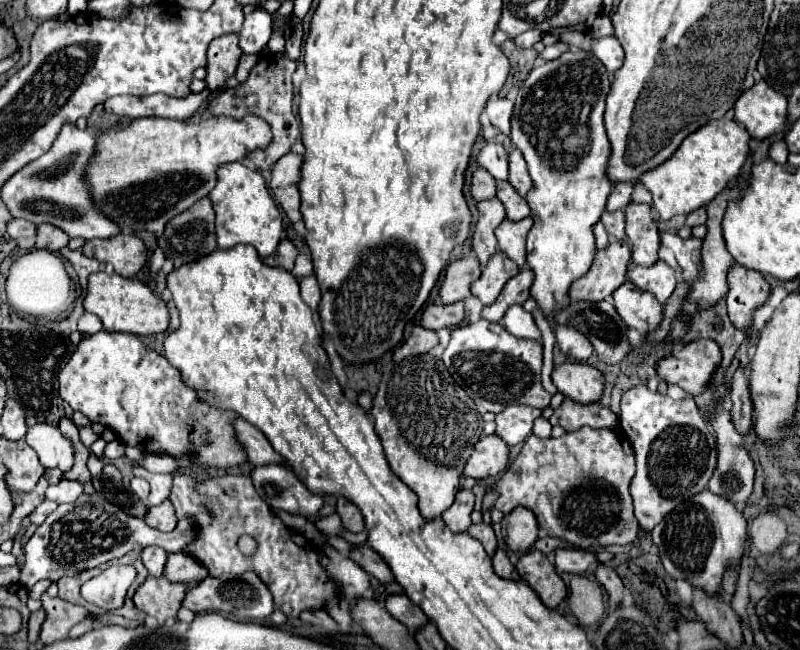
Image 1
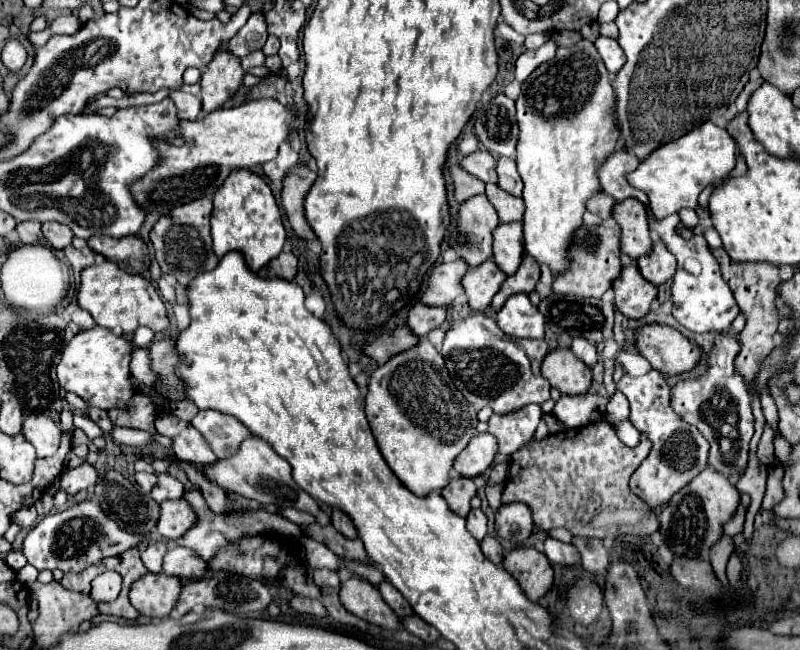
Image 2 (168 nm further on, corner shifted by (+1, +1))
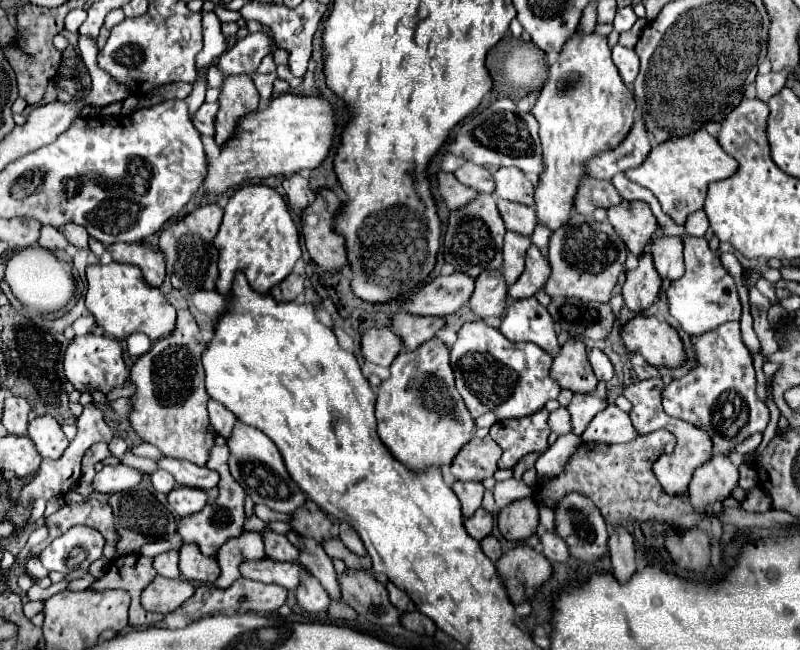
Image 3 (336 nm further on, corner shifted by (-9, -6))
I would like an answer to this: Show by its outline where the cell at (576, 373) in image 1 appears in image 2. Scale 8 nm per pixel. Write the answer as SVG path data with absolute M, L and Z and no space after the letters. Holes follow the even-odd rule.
M569 349L551 351L543 361L541 373L551 383L551 387L565 395L585 395L593 381L591 369Z

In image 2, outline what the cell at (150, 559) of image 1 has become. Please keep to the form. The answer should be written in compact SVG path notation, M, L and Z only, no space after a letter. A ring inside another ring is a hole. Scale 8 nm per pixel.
M151 543L151 545L147 545L147 549L141 553L143 565L151 573L161 573L161 565L163 565L165 553L167 553L167 545L165 543Z

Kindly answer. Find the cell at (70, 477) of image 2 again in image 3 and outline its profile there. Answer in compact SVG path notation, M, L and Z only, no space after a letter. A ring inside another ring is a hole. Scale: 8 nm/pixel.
M115 464L115 466L103 466L101 472L97 472L93 480L93 488L101 494L113 494L121 490L133 490L139 486L143 480L145 472L125 466L125 464Z

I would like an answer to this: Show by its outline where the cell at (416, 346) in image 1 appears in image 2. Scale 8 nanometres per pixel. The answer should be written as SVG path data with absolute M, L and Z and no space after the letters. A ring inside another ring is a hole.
M397 327L391 333L381 333L375 339L367 341L367 345L363 347L363 353L373 357L379 365L383 365L397 353L403 353L415 345L419 345L419 337L411 333L409 327Z

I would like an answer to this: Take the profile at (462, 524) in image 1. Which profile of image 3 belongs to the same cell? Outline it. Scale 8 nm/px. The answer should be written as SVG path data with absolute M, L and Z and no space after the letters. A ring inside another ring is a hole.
M455 482L451 488L461 502L463 516L471 516L481 506L483 492L485 492L481 482Z

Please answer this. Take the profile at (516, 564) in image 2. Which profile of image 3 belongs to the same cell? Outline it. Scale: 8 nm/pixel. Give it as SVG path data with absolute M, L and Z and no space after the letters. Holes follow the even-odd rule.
M515 546L507 550L495 562L495 568L513 604L529 600L535 590L551 578L549 560L545 560L545 556L541 556L529 546Z

